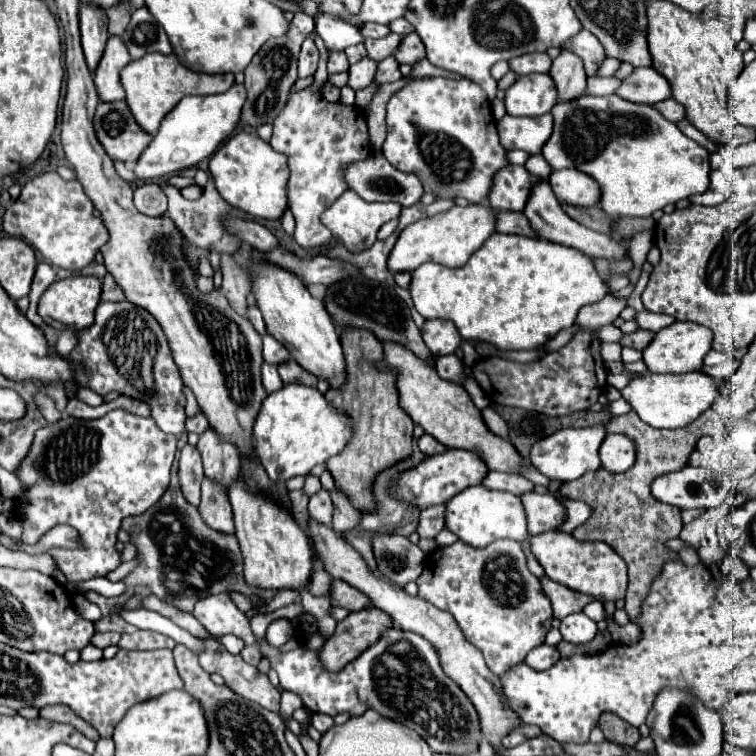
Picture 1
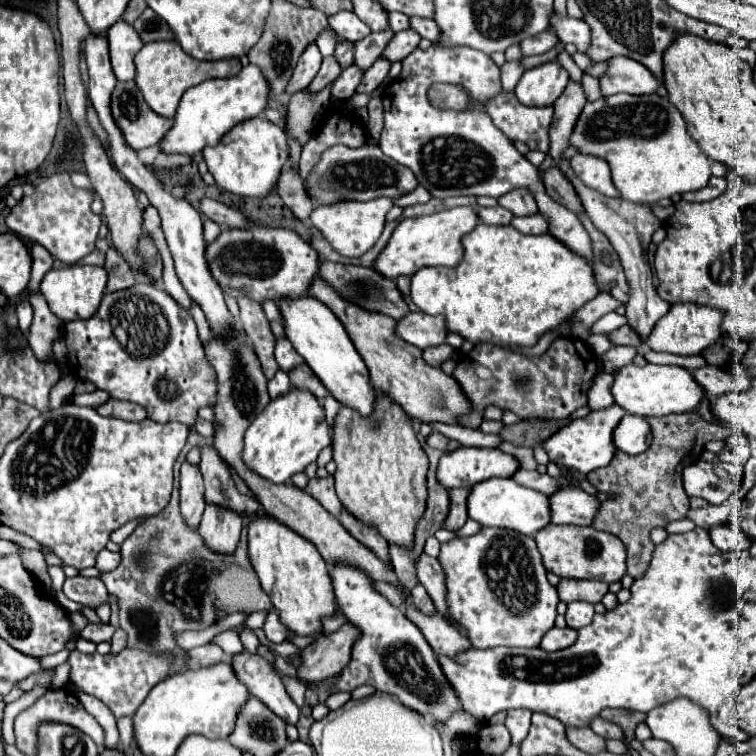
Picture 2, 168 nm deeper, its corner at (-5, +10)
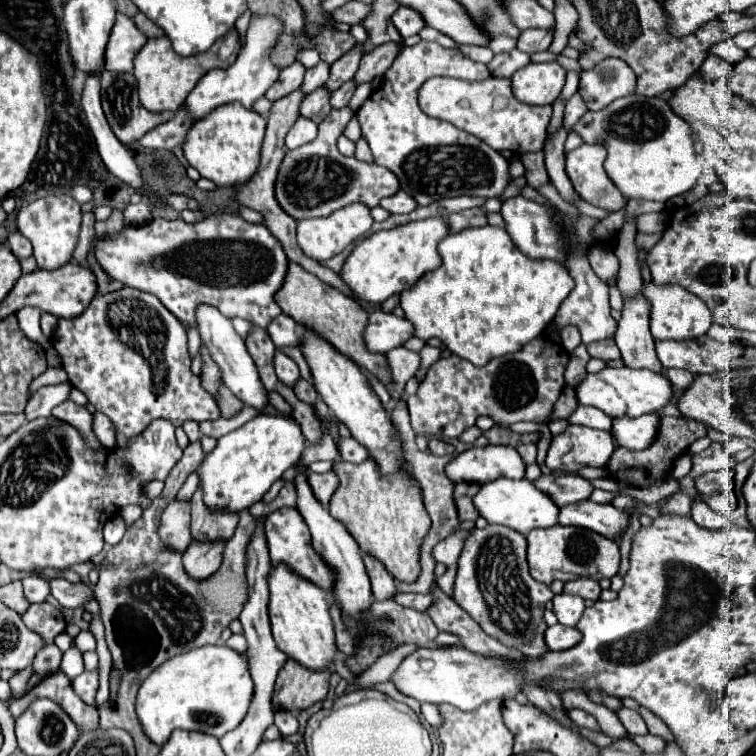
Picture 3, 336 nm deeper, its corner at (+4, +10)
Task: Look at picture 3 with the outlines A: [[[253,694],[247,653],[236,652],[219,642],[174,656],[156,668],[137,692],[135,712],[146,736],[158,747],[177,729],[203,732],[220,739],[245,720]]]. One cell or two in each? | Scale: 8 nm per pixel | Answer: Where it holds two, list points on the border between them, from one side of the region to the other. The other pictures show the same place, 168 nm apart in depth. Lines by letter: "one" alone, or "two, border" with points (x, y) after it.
A: one

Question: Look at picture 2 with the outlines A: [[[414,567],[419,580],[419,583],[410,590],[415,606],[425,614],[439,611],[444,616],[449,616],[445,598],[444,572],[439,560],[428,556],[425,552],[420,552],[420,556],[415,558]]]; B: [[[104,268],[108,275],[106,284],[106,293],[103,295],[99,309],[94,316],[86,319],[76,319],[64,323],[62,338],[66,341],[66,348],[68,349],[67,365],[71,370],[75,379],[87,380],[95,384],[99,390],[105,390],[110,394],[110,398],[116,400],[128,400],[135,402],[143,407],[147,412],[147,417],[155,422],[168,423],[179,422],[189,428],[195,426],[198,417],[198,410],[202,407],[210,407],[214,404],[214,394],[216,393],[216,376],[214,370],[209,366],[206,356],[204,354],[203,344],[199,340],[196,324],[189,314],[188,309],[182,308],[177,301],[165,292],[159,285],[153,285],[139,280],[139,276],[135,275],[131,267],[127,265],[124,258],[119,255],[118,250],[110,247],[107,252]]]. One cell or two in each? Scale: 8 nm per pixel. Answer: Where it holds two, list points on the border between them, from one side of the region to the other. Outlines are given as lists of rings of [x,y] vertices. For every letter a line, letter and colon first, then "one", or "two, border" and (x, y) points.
A: two, border (419, 583), (426, 590), (436, 610)
B: two, border (138, 280), (126, 288), (106, 293)

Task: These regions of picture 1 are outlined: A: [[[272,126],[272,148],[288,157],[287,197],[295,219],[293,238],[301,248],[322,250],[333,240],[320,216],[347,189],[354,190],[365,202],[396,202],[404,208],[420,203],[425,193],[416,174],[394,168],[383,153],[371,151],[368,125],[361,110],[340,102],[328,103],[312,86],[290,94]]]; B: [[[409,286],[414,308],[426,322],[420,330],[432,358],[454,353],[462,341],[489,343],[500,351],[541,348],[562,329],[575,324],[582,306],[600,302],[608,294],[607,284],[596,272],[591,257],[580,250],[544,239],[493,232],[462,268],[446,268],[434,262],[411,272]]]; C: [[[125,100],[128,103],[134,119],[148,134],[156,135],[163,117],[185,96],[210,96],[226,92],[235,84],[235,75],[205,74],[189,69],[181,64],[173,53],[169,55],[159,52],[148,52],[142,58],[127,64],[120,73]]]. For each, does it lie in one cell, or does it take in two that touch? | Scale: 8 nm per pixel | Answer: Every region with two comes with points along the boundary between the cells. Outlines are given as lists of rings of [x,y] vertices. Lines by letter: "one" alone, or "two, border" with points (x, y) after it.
A: two, border (372, 152), (363, 159), (350, 162), (342, 170), (342, 176), (347, 188)
B: two, border (426, 320), (430, 318), (449, 320), (457, 329), (462, 340)
C: one

